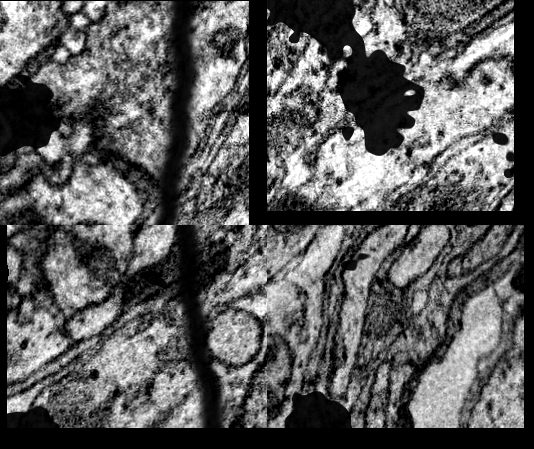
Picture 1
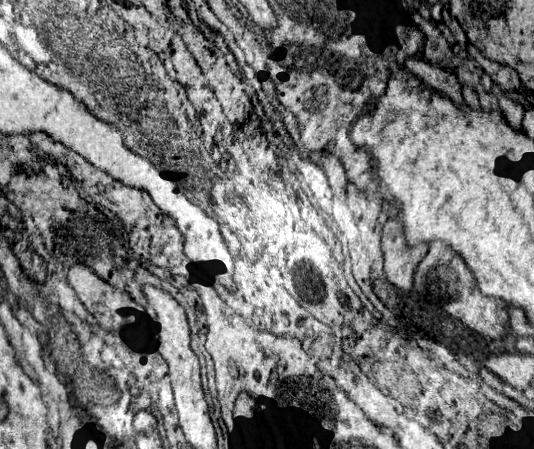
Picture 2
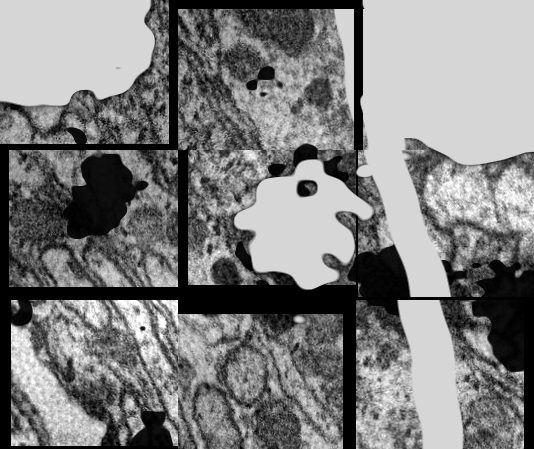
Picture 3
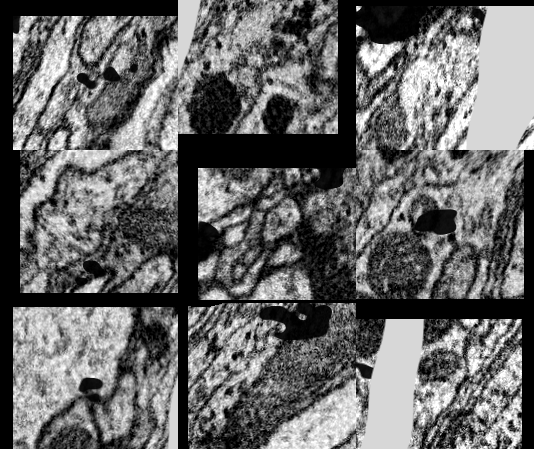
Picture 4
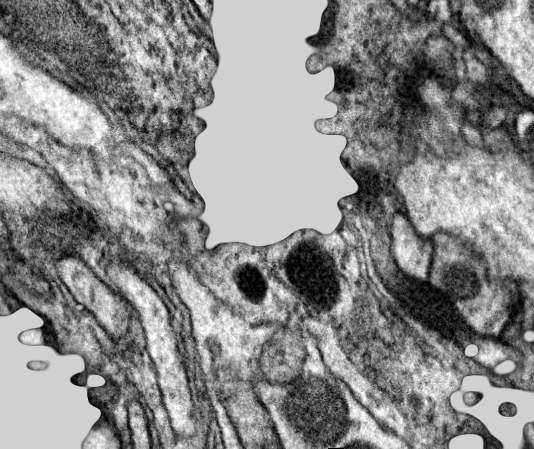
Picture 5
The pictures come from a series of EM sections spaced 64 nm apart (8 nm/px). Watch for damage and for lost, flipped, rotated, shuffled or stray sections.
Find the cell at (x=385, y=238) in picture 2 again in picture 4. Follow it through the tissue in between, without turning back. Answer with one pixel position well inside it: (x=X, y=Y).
(x=115, y=419)

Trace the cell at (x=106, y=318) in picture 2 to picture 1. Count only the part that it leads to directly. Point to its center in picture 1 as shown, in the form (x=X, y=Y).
(x=418, y=256)

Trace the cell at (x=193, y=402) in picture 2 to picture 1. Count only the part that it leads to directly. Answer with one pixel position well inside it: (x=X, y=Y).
(x=357, y=276)

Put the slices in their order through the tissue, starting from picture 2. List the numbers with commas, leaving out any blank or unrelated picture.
2, 4, 5, 3, 1

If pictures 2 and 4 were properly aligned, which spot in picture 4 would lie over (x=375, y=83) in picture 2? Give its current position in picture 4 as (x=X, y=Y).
(x=347, y=250)

